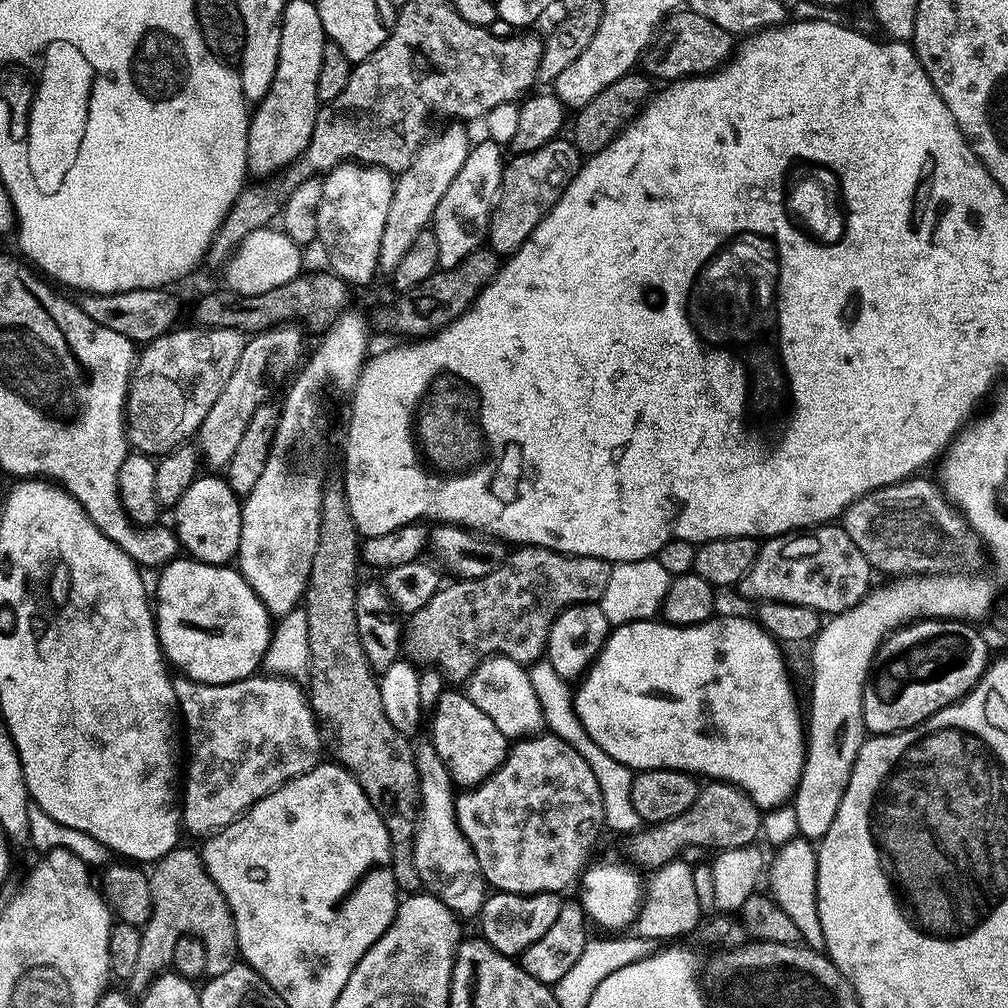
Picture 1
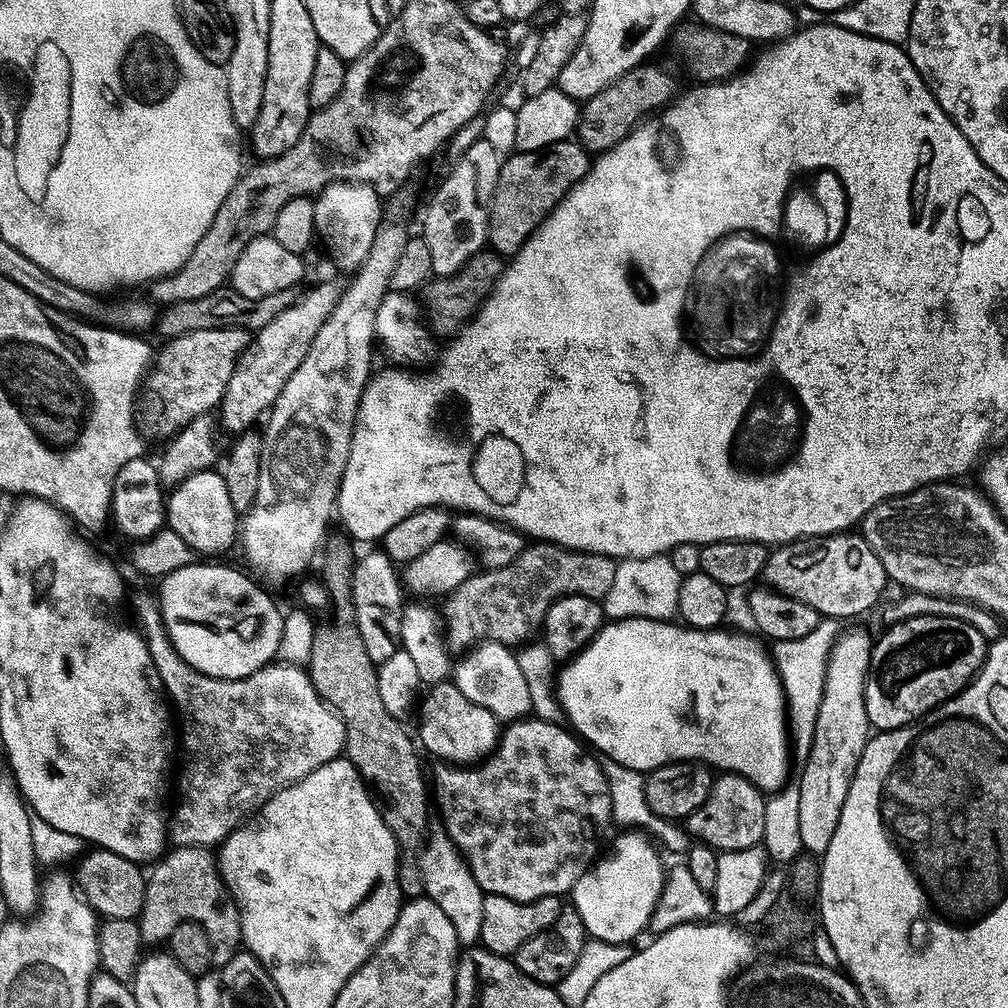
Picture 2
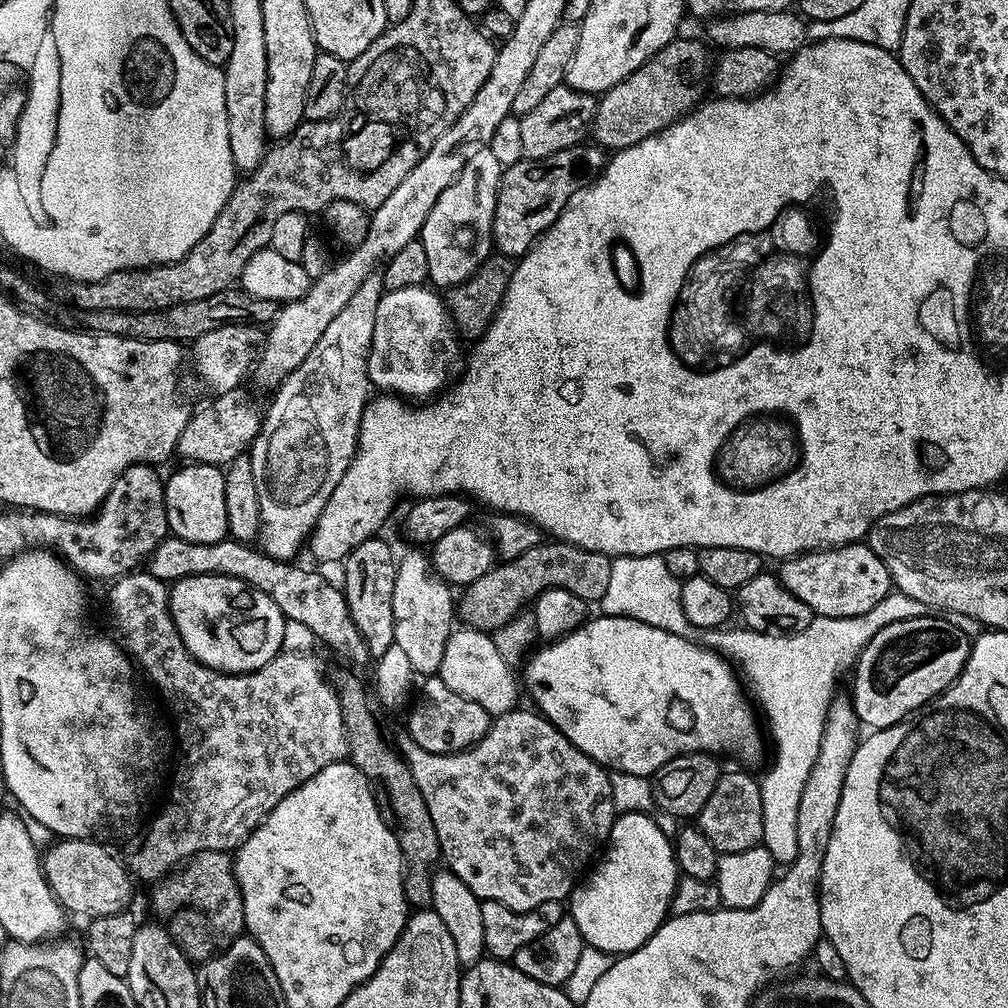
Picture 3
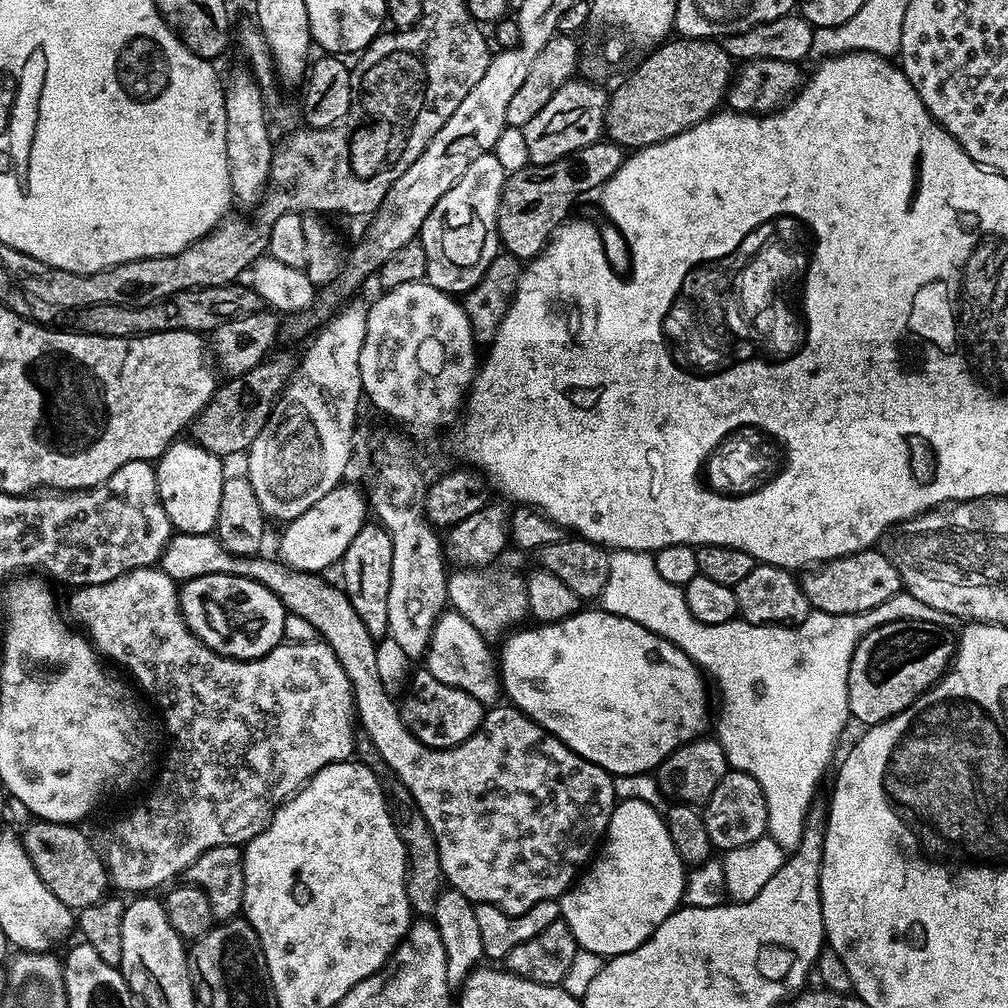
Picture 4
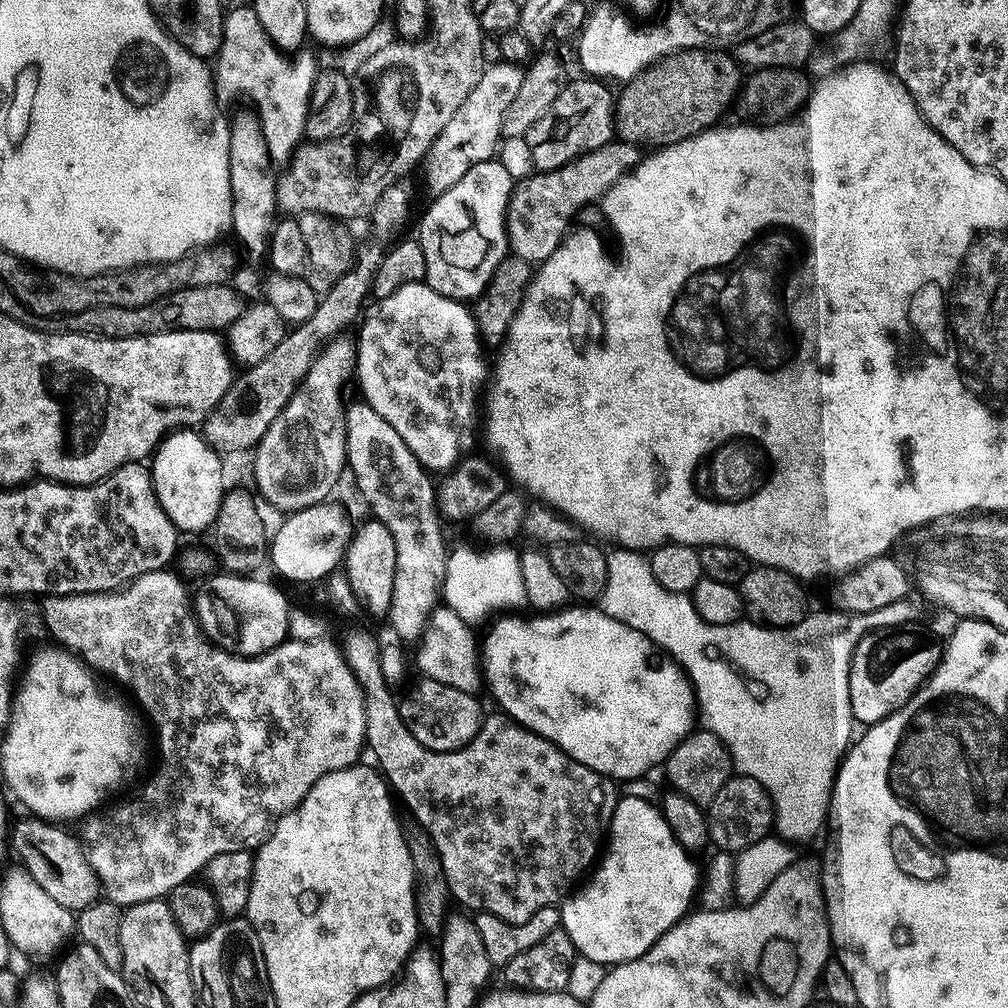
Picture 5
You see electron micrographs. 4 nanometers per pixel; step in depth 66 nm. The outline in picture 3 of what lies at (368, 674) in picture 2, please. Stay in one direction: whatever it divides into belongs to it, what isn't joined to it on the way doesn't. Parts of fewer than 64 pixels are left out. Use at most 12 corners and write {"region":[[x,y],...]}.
{"region":[[334,676],[350,762],[371,782],[424,910],[438,830],[407,762],[372,713],[370,688]]}

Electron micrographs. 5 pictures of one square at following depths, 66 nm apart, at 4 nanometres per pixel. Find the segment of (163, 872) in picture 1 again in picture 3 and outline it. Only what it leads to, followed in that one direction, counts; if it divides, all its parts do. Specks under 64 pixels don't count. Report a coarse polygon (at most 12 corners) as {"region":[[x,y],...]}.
{"region":[[200,851],[157,881],[152,906],[205,914],[215,937],[245,931],[229,851]]}

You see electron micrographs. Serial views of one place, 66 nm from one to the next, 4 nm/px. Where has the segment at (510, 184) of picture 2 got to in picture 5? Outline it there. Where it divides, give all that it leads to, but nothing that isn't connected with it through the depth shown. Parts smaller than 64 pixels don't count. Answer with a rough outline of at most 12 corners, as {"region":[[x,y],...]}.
{"region":[[613,138],[513,187],[513,256],[542,262],[642,152]]}

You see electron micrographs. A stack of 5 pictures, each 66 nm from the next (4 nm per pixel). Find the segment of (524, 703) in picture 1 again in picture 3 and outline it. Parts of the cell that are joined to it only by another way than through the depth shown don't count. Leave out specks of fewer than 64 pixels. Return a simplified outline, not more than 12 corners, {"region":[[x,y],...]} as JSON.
{"region":[[487,631],[448,635],[438,675],[498,717],[519,701],[517,673]]}

